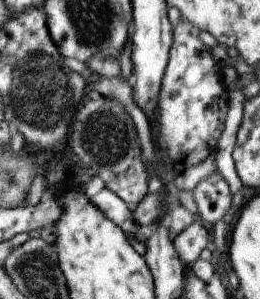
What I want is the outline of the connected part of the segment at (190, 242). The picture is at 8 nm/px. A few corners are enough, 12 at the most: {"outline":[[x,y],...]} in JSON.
{"outline":[[198,217],[172,241],[191,268],[209,244],[209,231]]}

